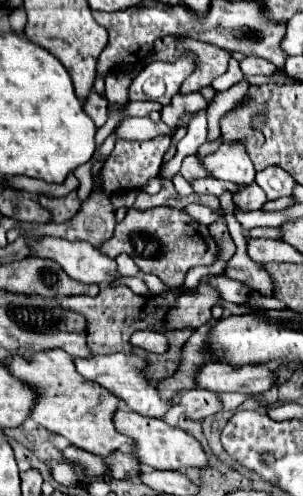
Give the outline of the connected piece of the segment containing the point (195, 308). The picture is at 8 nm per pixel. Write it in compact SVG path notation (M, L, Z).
M203 282L197 286L193 294L183 294L177 298L177 306L169 310L165 328L173 330L173 326L181 328L199 328L211 320L211 308L219 302L221 294L211 284Z

